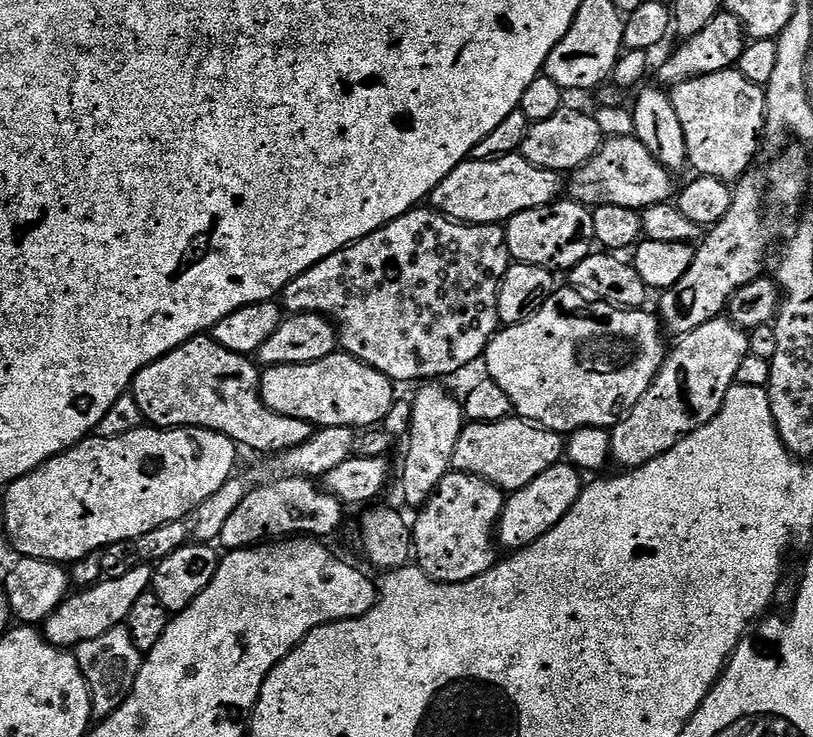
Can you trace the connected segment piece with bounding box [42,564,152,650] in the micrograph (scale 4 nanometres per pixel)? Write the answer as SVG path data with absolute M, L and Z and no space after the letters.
M138 564L130 568L126 574L121 576L113 575L111 578L101 578L92 588L81 588L73 591L67 600L62 601L58 610L49 616L42 625L42 635L48 643L53 644L55 648L65 650L75 649L77 644L90 642L94 638L102 638L110 630L121 627L127 621L130 609L133 608L135 600L142 598L144 592L149 591L152 586L152 568L146 564Z

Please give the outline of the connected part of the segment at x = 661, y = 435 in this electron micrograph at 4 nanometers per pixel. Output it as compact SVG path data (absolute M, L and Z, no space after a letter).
M717 318L698 326L698 330L690 330L690 334L679 337L675 341L676 349L667 353L664 365L660 373L654 378L650 390L642 394L638 403L623 417L621 423L611 429L612 454L611 459L621 464L621 469L631 470L646 466L654 458L666 454L682 438L686 438L694 430L706 426L722 410L726 394L736 383L738 365L742 358L749 356L748 332L740 328L730 318Z

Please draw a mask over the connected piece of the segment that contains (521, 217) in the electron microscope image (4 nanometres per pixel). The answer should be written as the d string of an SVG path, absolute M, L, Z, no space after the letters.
M557 198L534 210L522 210L503 225L508 255L515 263L571 270L597 247L593 209L571 198Z

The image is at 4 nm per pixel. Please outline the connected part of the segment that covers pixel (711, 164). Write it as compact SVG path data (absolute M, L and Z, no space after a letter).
M727 68L718 74L683 80L671 89L670 95L682 121L682 134L686 134L688 164L693 173L735 182L753 167L760 135L766 132L761 85L747 80L736 68Z

